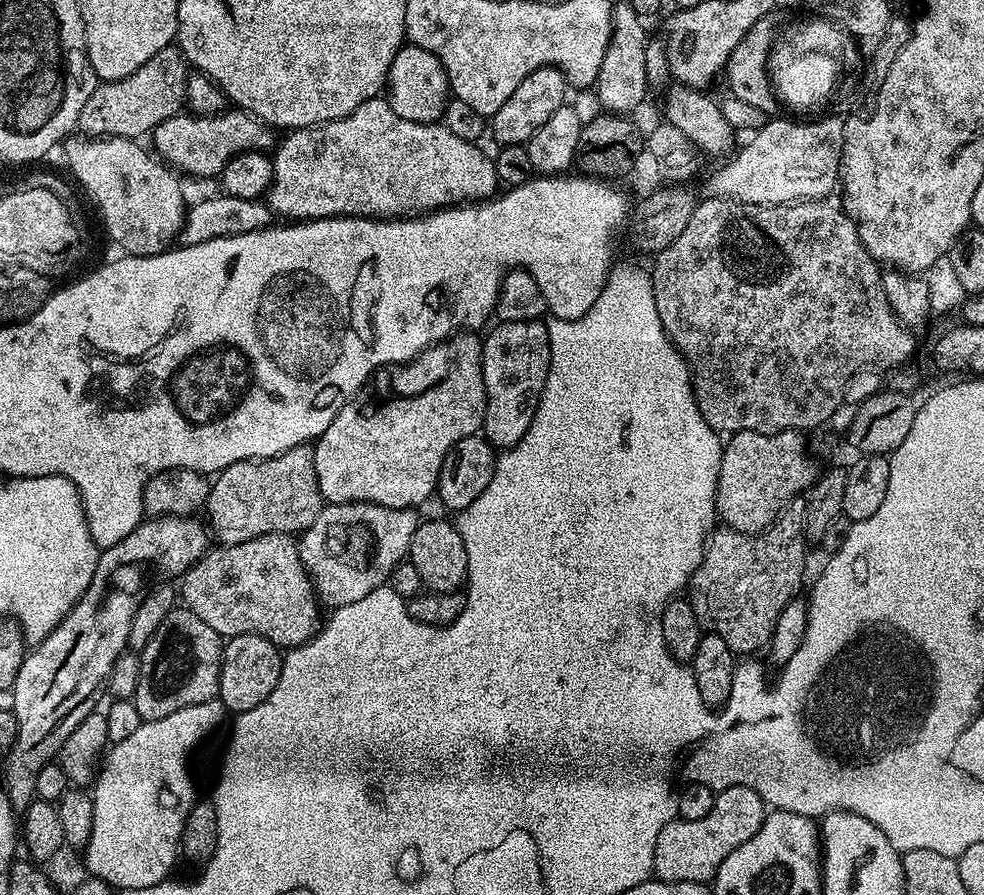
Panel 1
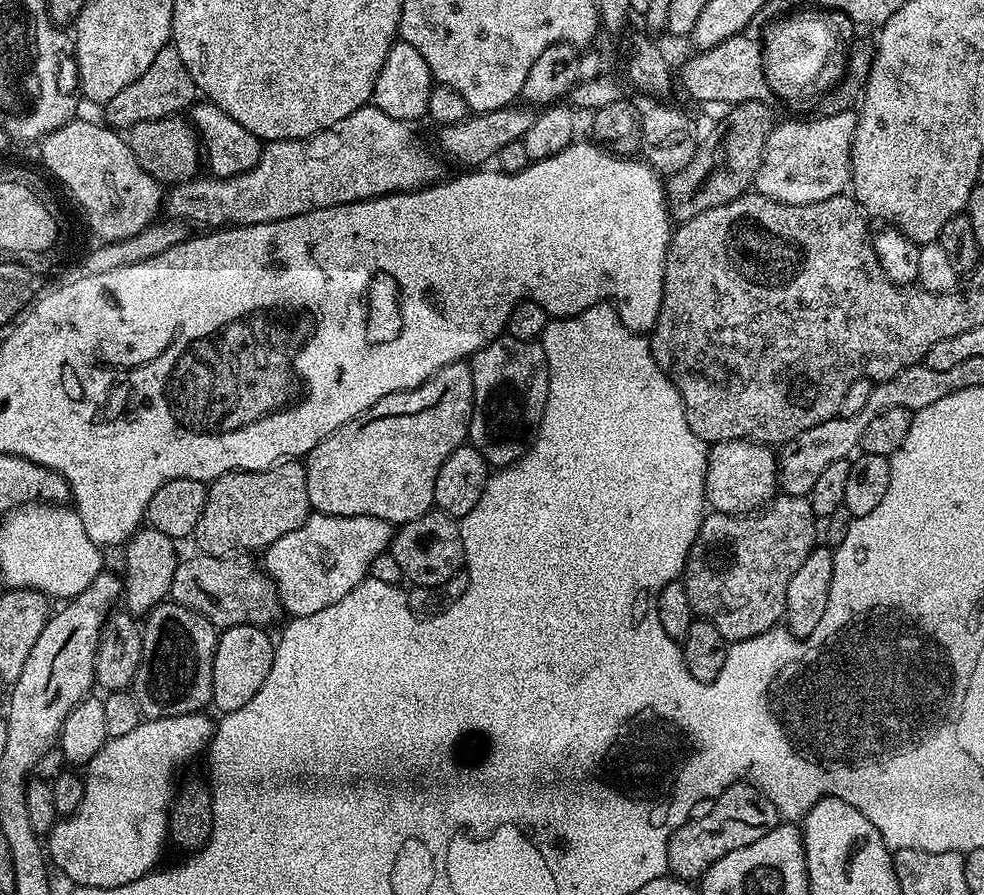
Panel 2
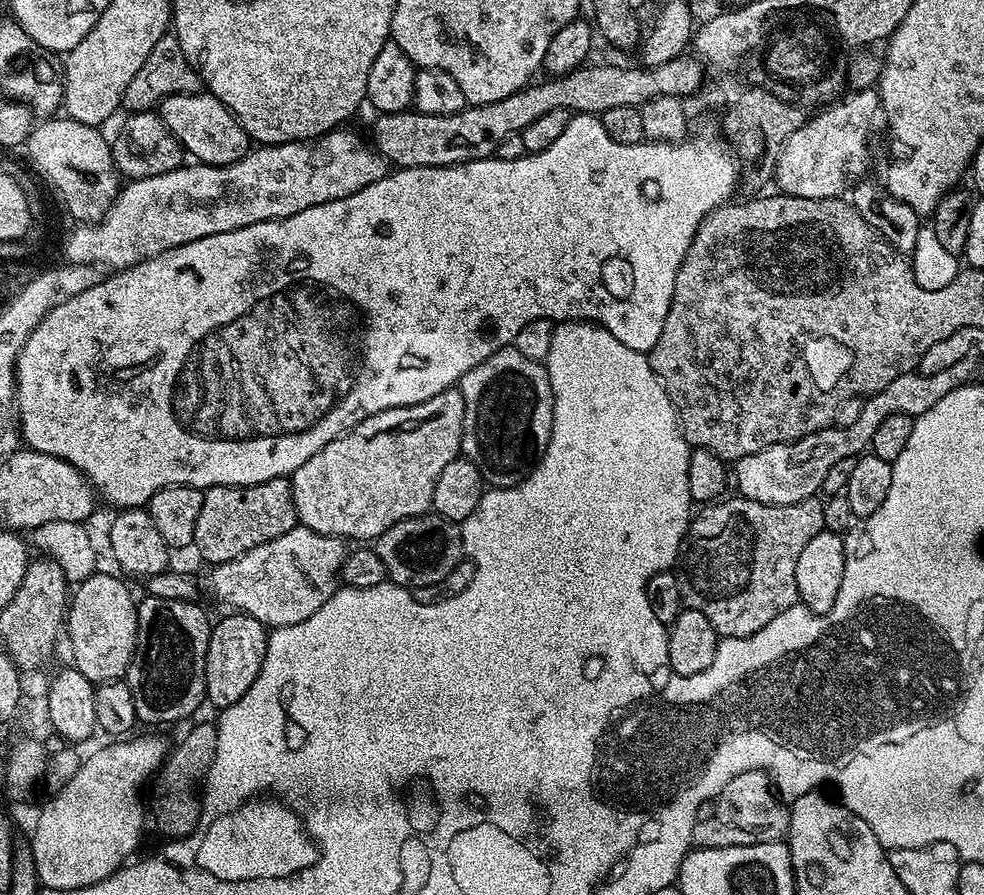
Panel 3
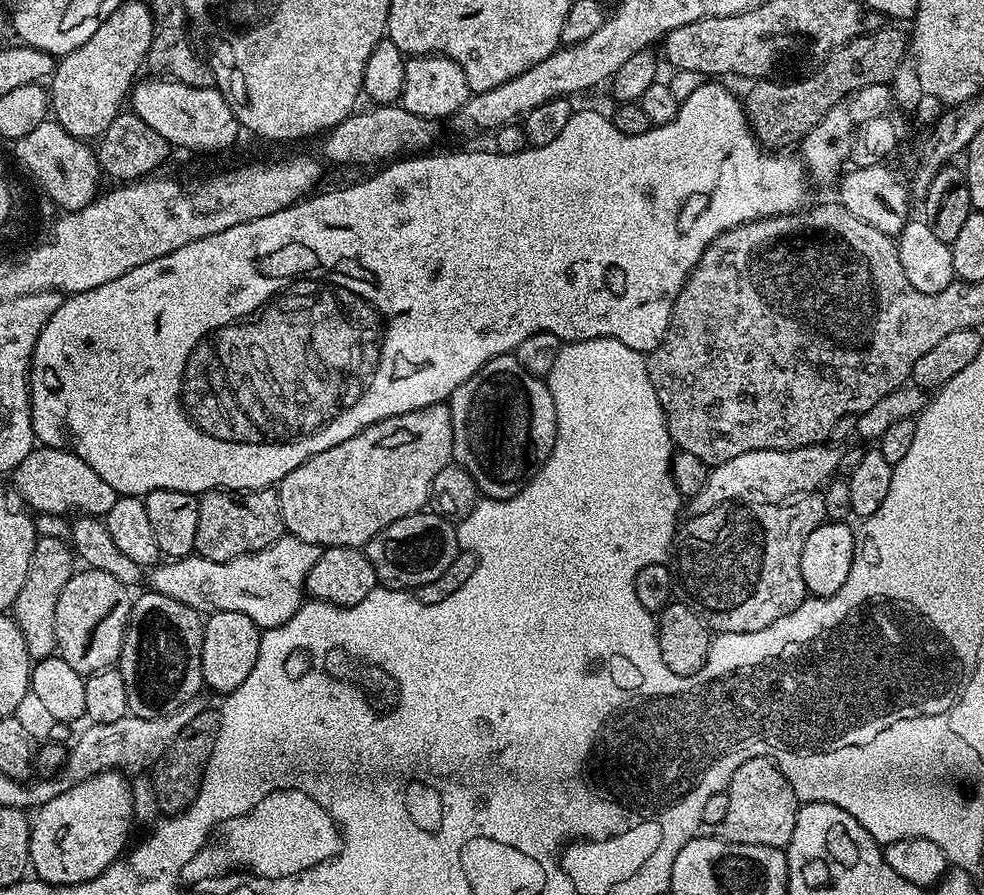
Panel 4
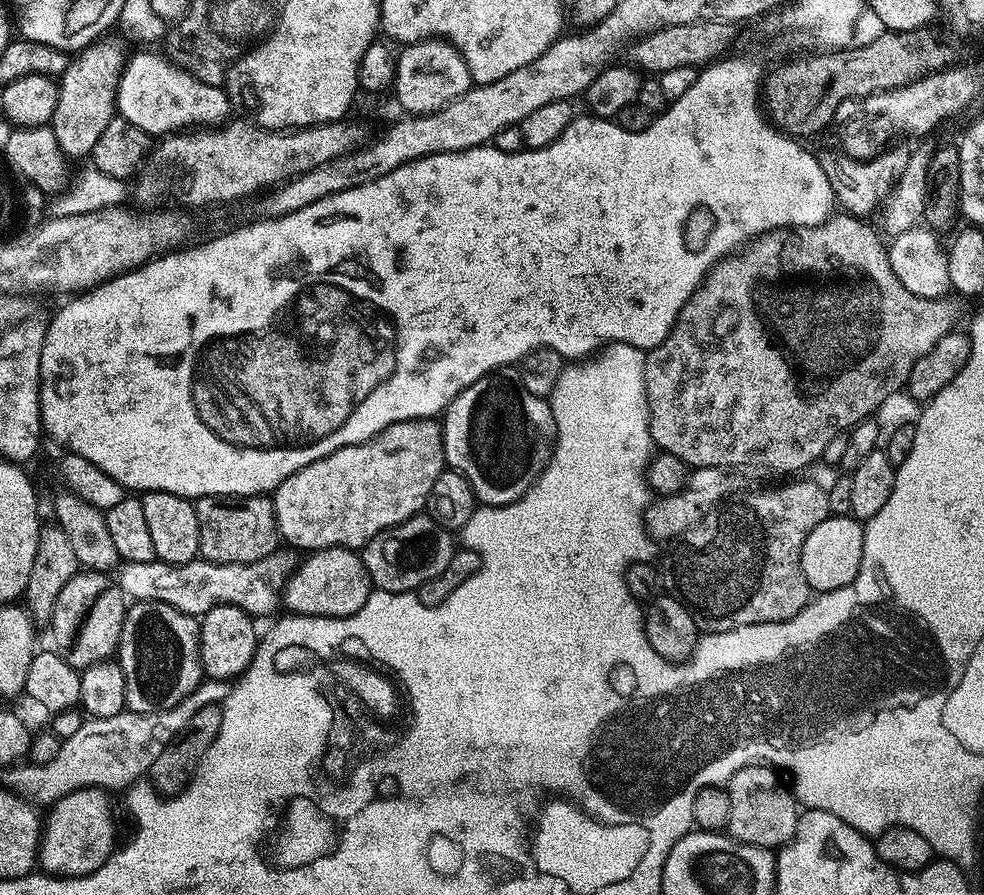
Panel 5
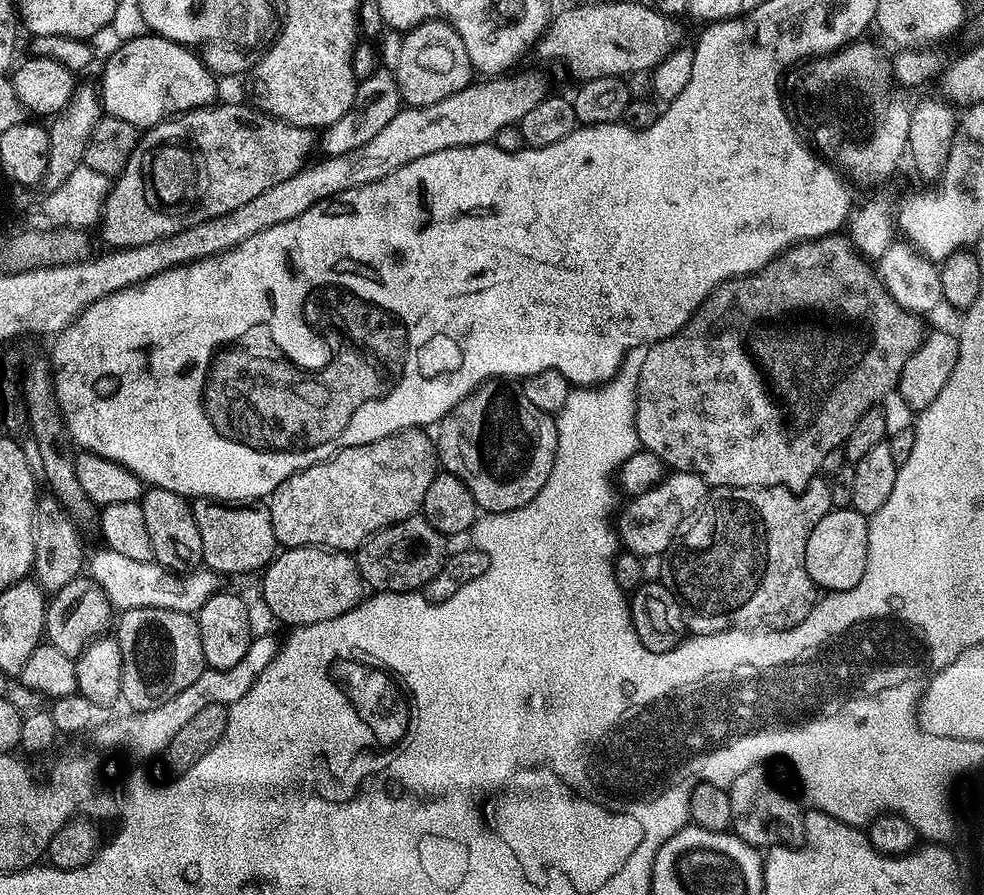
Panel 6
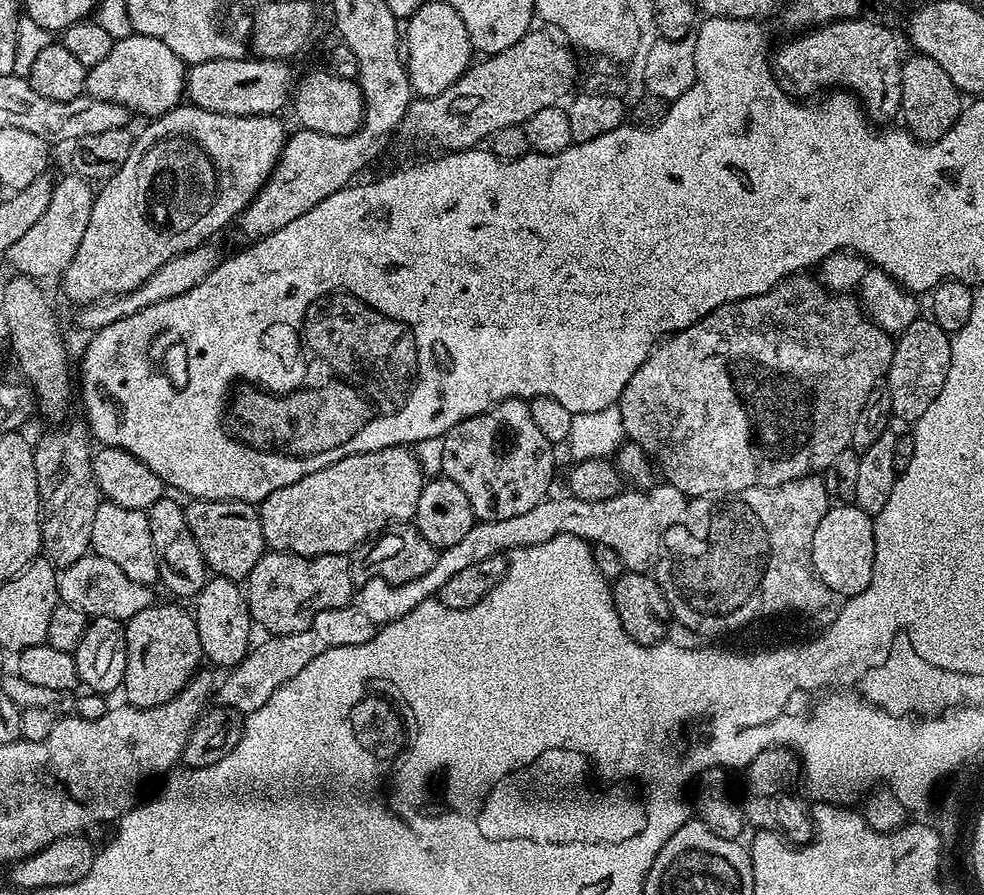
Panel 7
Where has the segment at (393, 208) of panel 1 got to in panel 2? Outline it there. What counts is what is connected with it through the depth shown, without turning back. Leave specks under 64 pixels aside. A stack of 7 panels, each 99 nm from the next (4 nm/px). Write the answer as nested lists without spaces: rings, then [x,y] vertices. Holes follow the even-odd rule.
[[[365,106],[354,110],[354,114],[350,114],[346,118],[342,118],[342,122],[334,122],[334,126],[330,126],[326,130],[322,130],[317,136],[310,136],[307,140],[273,140],[261,151],[258,166],[254,166],[246,174],[238,174],[231,176],[229,180],[221,180],[219,178],[207,178],[208,180],[200,180],[201,178],[193,178],[185,183],[177,184],[171,189],[172,192],[166,196],[166,212],[168,208],[169,217],[175,218],[180,222],[191,221],[196,224],[212,224],[208,226],[220,226],[227,222],[232,226],[242,224],[269,224],[275,220],[285,220],[291,216],[301,216],[307,212],[313,212],[319,208],[329,208],[330,206],[338,206],[339,204],[353,204],[359,200],[372,200],[376,196],[389,196],[395,192],[415,192],[417,188],[426,188],[430,184],[437,183],[441,179],[440,164],[412,137],[412,132],[407,123],[402,120],[390,118],[390,114],[382,114],[382,110],[378,110],[375,106]]]

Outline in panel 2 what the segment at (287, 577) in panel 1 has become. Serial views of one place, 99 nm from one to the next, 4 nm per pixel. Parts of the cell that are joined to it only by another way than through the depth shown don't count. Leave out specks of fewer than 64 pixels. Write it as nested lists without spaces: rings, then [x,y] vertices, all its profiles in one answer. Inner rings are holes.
[[[201,552],[195,555],[176,565],[169,592],[173,603],[202,614],[218,630],[238,625],[266,628],[281,615],[276,585],[251,555],[214,556]]]

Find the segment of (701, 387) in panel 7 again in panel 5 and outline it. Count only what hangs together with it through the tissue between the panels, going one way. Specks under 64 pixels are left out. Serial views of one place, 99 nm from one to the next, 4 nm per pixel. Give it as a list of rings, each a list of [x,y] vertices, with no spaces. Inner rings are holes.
[[[833,214],[826,222],[813,228],[786,228],[778,232],[767,232],[752,246],[754,248],[749,247],[741,254],[722,259],[708,271],[695,294],[689,298],[686,306],[682,306],[670,334],[644,357],[648,429],[653,445],[660,452],[674,454],[674,458],[692,470],[727,470],[753,464],[768,472],[800,474],[803,468],[810,467],[815,460],[819,461],[823,457],[830,438],[847,433],[858,422],[869,419],[899,388],[901,391],[907,385],[910,370],[914,370],[914,362],[918,362],[926,350],[931,350],[938,338],[953,331],[952,312],[944,305],[943,299],[930,300],[915,296],[902,286],[902,282],[898,282],[888,261],[885,243],[881,243],[864,223],[858,216]]]

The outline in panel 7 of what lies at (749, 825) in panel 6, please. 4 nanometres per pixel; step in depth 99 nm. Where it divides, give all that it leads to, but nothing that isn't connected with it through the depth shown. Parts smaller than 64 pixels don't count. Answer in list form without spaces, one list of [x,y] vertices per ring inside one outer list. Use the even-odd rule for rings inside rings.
[[[785,746],[767,748],[762,750],[762,754],[758,754],[758,758],[748,763],[746,775],[748,777],[744,780],[742,803],[747,823],[757,824],[755,827],[760,830],[777,833],[796,846],[812,843],[814,812],[806,795],[800,757]]]

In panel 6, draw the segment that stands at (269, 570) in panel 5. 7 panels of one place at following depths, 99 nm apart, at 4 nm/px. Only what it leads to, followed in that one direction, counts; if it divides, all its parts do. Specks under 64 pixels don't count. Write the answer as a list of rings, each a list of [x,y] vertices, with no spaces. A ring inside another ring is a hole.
[[[100,548],[99,551],[92,557],[89,557],[86,572],[89,579],[96,585],[96,587],[103,591],[108,599],[108,603],[112,605],[113,609],[117,611],[124,611],[126,609],[164,609],[164,610],[178,610],[179,613],[186,613],[193,615],[199,613],[200,608],[212,596],[216,590],[216,585],[212,580],[216,578],[215,573],[209,569],[202,568],[191,573],[177,574],[162,567],[156,561],[147,561],[125,557],[117,551],[112,551],[109,548]]]

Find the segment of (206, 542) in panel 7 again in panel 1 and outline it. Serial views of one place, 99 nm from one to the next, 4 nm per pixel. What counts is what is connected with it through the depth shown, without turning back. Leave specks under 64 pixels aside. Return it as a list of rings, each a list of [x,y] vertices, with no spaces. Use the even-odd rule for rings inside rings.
[[[299,444],[268,460],[234,462],[215,473],[211,486],[206,524],[217,545],[247,542],[266,534],[302,534],[326,503],[318,490],[314,454],[308,444]]]

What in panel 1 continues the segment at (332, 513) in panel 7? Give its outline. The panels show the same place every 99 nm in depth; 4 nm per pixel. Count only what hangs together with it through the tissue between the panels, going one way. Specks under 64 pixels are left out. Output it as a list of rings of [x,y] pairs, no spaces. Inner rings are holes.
[[[465,330],[457,332],[455,336],[448,337],[447,340],[441,340],[439,344],[433,344],[425,352],[421,352],[420,355],[408,361],[407,364],[399,365],[395,370],[391,367],[379,369],[360,395],[353,396],[346,406],[342,406],[342,410],[338,410],[334,422],[330,422],[330,426],[326,426],[326,430],[318,437],[312,448],[314,470],[318,478],[318,490],[324,495],[325,501],[330,504],[377,504],[377,506],[386,506],[387,508],[411,508],[416,510],[419,509],[419,504],[426,503],[430,498],[433,499],[436,483],[440,477],[440,467],[448,451],[458,442],[462,442],[462,438],[475,436],[484,427],[486,382],[482,378],[483,349],[481,337]]]

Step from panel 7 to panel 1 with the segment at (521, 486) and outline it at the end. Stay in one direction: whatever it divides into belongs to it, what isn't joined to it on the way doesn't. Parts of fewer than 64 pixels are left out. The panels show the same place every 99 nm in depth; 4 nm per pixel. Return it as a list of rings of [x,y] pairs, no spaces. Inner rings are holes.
[[[543,319],[500,322],[482,343],[482,378],[486,382],[486,414],[482,435],[497,450],[514,447],[536,413],[550,370],[550,334]]]

